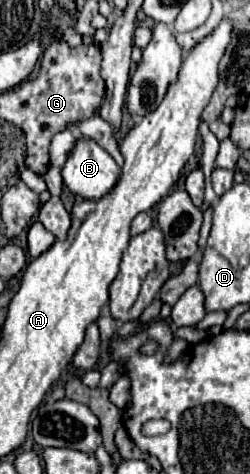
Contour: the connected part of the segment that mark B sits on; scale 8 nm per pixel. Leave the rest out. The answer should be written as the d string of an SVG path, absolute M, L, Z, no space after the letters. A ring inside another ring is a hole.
M78 138L66 164L62 166L64 184L80 198L102 198L114 188L120 166L94 140Z

